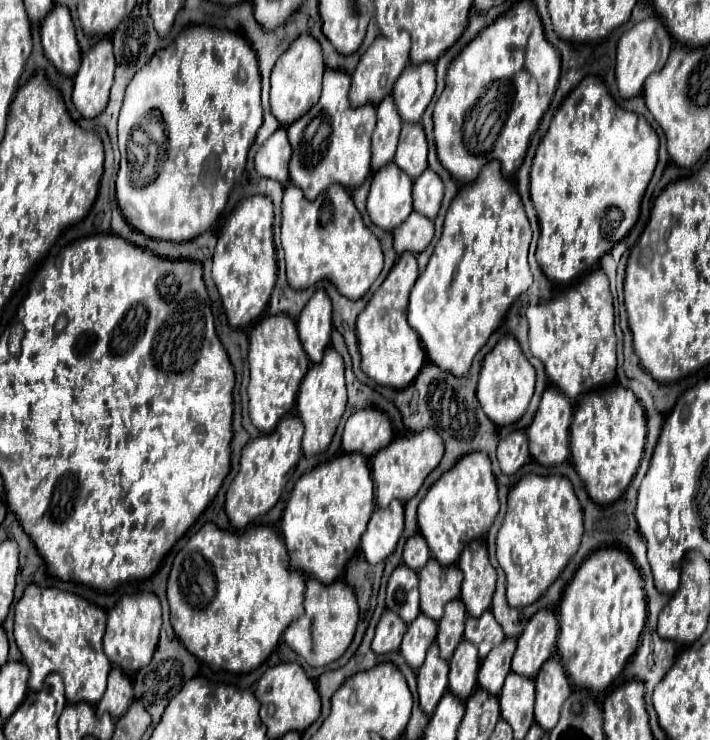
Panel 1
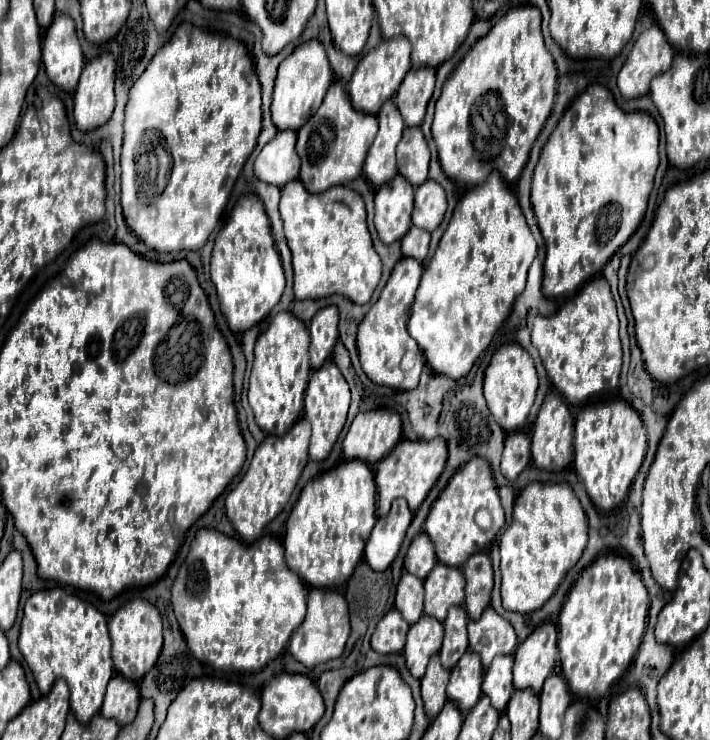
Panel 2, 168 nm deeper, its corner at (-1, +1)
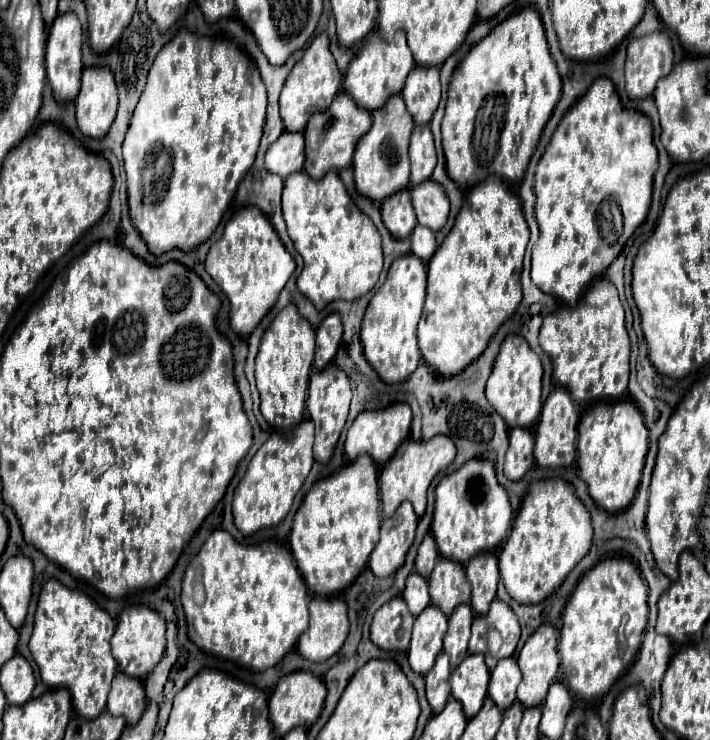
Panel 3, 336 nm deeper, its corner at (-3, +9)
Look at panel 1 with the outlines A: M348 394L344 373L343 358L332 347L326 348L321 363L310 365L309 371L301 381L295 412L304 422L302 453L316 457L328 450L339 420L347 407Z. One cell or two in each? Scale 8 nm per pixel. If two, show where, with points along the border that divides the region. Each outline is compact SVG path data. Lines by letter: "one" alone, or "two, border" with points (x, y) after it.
A: one

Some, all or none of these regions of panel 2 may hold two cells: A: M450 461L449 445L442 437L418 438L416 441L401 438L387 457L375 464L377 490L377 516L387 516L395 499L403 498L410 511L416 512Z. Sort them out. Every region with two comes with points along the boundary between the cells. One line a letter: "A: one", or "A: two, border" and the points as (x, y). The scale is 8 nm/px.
A: one

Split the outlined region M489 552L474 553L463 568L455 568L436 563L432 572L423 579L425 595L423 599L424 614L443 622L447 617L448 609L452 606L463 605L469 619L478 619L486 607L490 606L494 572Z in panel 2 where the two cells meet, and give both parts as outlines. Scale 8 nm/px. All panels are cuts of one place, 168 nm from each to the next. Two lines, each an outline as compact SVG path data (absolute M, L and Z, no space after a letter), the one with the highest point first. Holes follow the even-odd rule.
M489 552L474 553L463 565L465 577L464 609L469 619L478 619L490 606L494 572Z
M436 563L432 572L423 579L425 595L424 614L443 622L448 609L463 605L465 601L465 577L463 568Z

